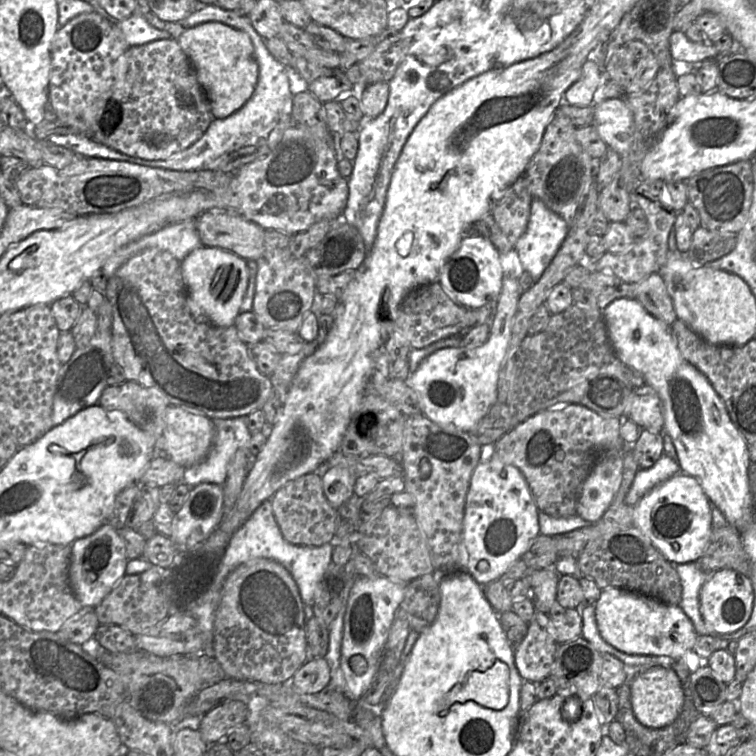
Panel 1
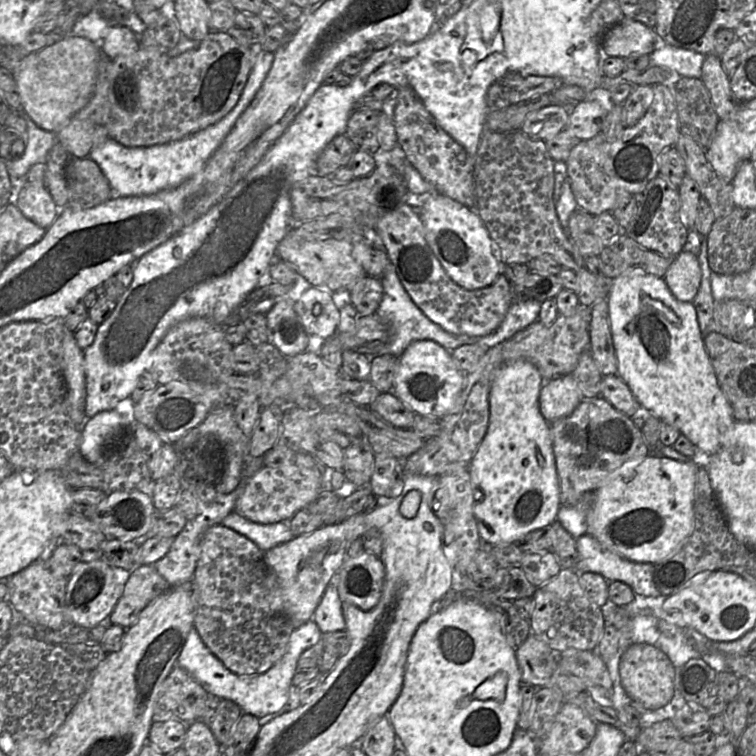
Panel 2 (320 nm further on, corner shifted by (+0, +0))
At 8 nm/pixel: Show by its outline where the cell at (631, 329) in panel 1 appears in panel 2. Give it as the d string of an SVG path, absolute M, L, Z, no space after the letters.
M642 270L624 272L612 280L608 312L617 359L617 375L628 385L639 404L661 422L672 425L709 456L722 446L722 436L735 419L732 404L721 390L704 345L693 302L677 300L663 277Z

